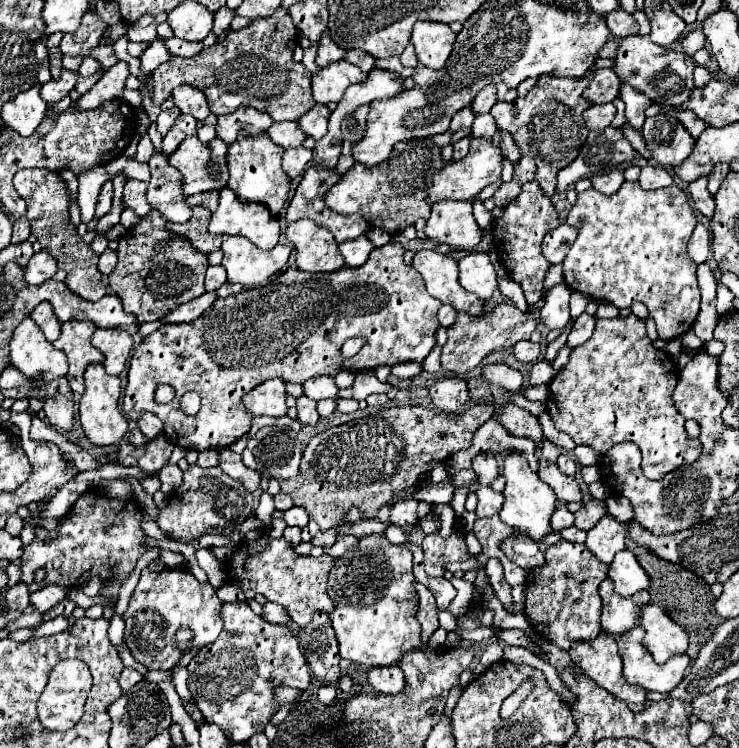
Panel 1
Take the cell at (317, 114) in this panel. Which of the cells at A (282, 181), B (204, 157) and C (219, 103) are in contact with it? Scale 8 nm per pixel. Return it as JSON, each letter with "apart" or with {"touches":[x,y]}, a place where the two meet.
{"A":"apart","B":"apart","C":{"touches":[305,113]}}

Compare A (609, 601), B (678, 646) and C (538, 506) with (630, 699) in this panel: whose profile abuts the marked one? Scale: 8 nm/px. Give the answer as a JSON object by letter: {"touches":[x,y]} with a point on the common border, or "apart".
{"A":{"touches":[609,633]},"B":"apart","C":"apart"}

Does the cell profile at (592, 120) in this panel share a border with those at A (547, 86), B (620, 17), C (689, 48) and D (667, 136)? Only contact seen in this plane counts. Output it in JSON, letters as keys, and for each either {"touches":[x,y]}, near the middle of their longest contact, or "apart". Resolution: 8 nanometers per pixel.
{"A":{"touches":[584,119]},"B":"apart","C":"apart","D":"apart"}

